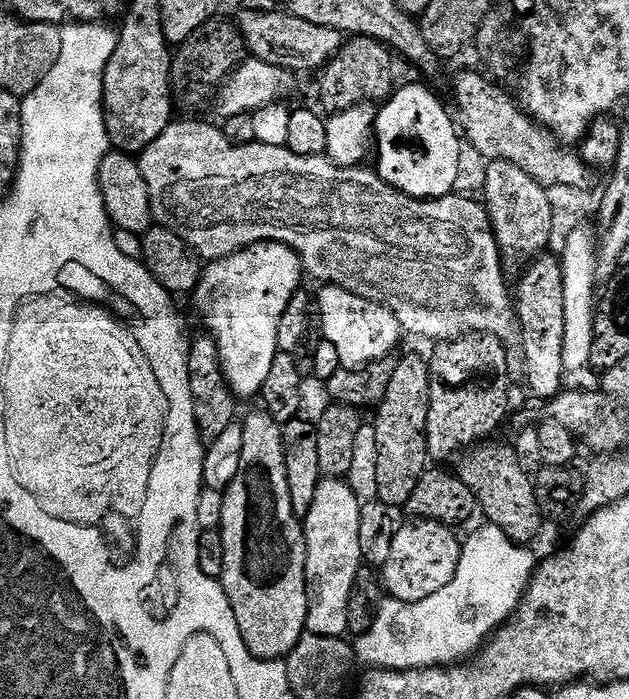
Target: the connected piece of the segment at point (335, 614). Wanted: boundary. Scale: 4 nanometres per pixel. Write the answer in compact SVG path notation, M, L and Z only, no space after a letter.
M324 478L318 494L314 494L314 506L302 517L306 538L307 631L311 635L343 637L348 632L346 606L350 606L350 590L362 572L362 546L358 546L361 507L347 482Z

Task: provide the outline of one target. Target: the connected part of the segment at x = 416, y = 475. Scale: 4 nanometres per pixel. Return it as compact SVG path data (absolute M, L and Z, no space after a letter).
M404 356L395 361L396 369L390 378L390 386L386 386L386 398L374 412L376 437L378 438L378 494L379 503L388 504L394 510L405 507L414 494L414 486L430 468L428 454L428 403L430 402L430 364L420 356Z

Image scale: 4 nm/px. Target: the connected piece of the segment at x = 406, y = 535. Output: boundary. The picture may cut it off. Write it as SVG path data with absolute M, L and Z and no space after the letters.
M432 520L408 523L412 524L397 527L390 562L386 562L382 569L383 591L402 604L422 602L430 598L430 594L438 594L438 590L445 588L458 570L462 547L461 537L456 537L447 524L435 524Z

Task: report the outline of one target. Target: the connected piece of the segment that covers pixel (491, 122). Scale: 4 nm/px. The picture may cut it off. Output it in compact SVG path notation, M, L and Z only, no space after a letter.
M464 72L456 80L455 111L458 113L458 128L463 139L471 143L488 162L509 160L516 166L522 166L522 170L526 170L526 174L530 174L543 188L589 187L588 179L594 176L594 172L580 157L579 151L566 146L551 130L536 123L513 97L511 100L500 89L503 87L499 83L484 76L476 72Z

